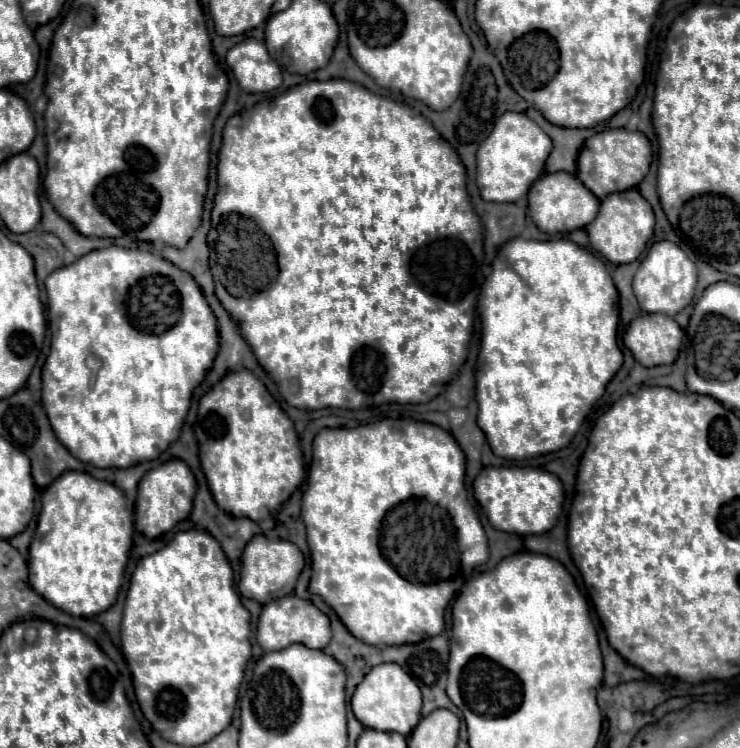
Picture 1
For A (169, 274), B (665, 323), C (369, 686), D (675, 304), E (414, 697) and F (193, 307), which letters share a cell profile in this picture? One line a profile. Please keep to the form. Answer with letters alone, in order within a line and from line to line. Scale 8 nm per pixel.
A F
B
C E
D

